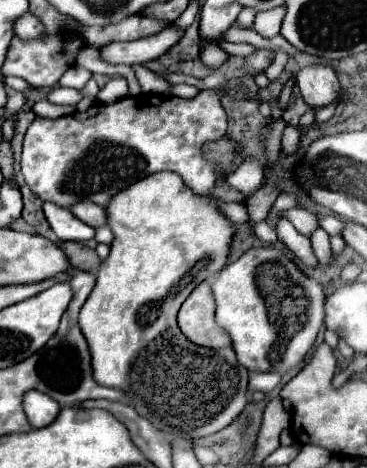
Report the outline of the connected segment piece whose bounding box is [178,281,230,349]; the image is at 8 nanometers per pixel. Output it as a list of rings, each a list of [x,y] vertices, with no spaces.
[[[208,281],[200,283],[184,301],[178,313],[178,325],[196,345],[212,349],[230,345],[228,333],[214,321],[214,295]]]

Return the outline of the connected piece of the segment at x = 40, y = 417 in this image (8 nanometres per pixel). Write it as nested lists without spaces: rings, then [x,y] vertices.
[[[28,391],[24,395],[24,413],[32,427],[46,427],[50,425],[60,411],[60,405],[40,391]]]

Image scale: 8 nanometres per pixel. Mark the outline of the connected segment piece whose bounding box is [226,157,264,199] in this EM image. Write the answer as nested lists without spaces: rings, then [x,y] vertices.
[[[248,157],[234,173],[230,173],[226,177],[228,185],[238,189],[240,193],[244,193],[246,199],[250,199],[262,187],[262,179],[264,179],[262,165],[252,157]]]

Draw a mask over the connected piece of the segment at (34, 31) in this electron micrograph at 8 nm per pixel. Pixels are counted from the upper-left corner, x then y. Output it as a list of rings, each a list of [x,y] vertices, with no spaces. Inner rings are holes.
[[[24,13],[22,17],[16,19],[14,33],[20,39],[32,39],[32,37],[40,37],[44,33],[44,27],[42,27],[42,23],[32,13]]]

